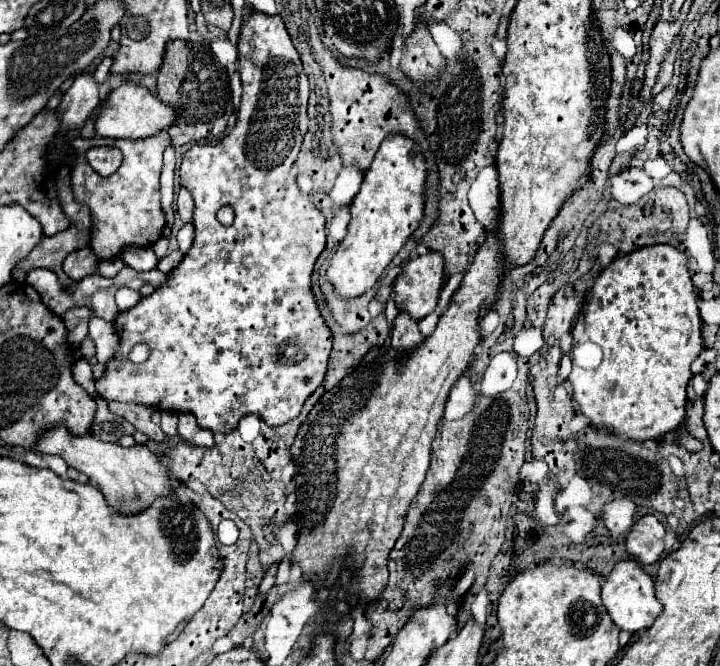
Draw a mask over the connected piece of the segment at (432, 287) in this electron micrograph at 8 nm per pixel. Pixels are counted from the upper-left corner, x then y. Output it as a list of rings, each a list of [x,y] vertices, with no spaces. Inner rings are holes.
[[[429,252],[403,266],[393,282],[393,300],[401,312],[407,312],[413,320],[421,320],[435,310],[443,282],[441,254]]]

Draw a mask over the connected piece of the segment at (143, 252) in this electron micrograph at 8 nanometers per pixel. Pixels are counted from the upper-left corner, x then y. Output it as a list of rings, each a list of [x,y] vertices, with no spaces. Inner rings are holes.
[[[135,246],[125,248],[125,250],[119,254],[119,258],[121,258],[127,266],[131,266],[133,270],[137,270],[137,272],[153,270],[153,268],[157,266],[157,256],[155,256],[155,252],[153,252],[151,246],[147,246],[147,248],[135,248]]]

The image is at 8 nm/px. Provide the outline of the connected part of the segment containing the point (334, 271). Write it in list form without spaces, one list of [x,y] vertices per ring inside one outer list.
[[[389,134],[389,138],[385,138],[385,142],[381,142],[369,170],[365,172],[361,190],[351,202],[349,232],[347,232],[345,240],[339,244],[333,260],[331,260],[331,266],[327,270],[327,276],[339,296],[355,298],[355,296],[361,296],[363,292],[367,292],[369,288],[373,288],[373,284],[379,280],[379,276],[383,274],[387,264],[393,260],[393,256],[405,246],[407,238],[417,230],[417,226],[423,220],[425,182],[427,182],[427,164],[425,164],[421,146],[403,134]]]

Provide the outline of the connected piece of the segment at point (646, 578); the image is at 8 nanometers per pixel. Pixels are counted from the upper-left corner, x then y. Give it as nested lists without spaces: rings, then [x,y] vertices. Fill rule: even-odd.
[[[621,560],[615,564],[613,572],[605,578],[601,600],[607,606],[609,616],[619,626],[619,630],[627,630],[631,634],[651,628],[651,624],[663,610],[661,602],[655,598],[653,578],[647,572],[643,572],[635,560]]]

